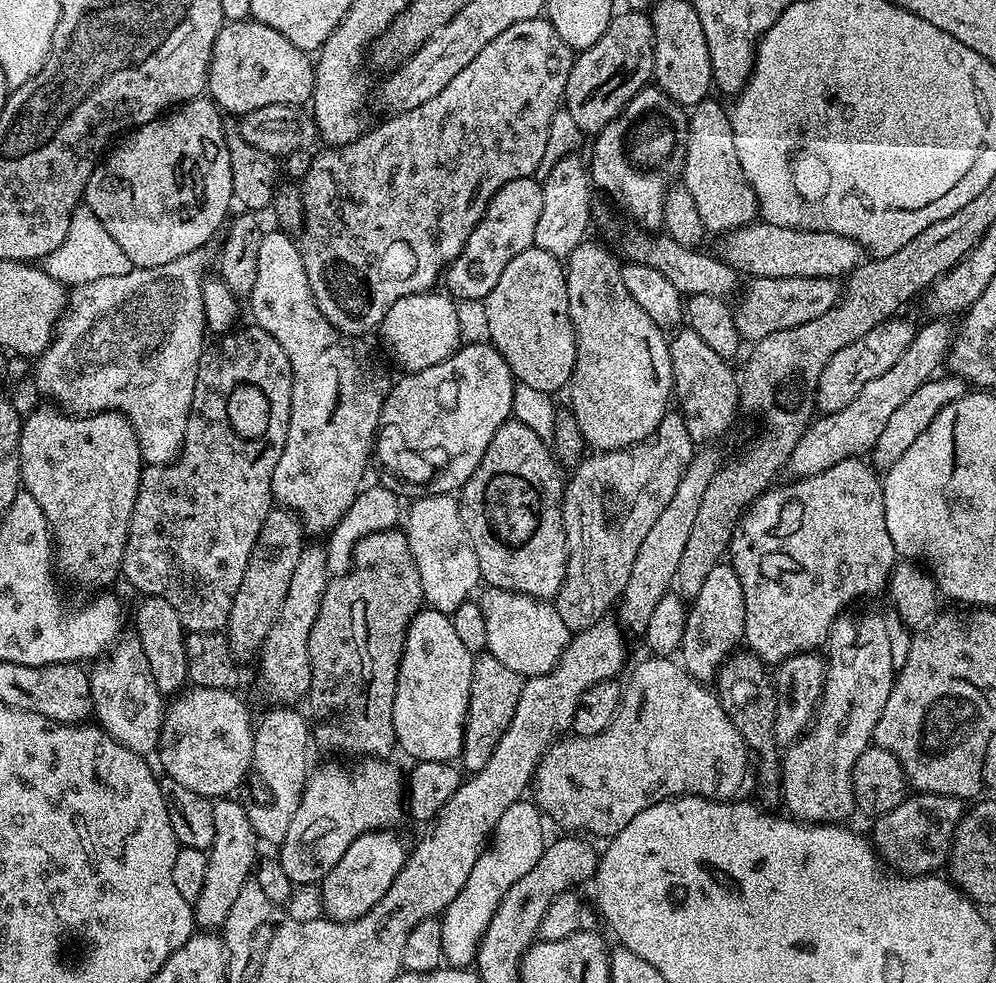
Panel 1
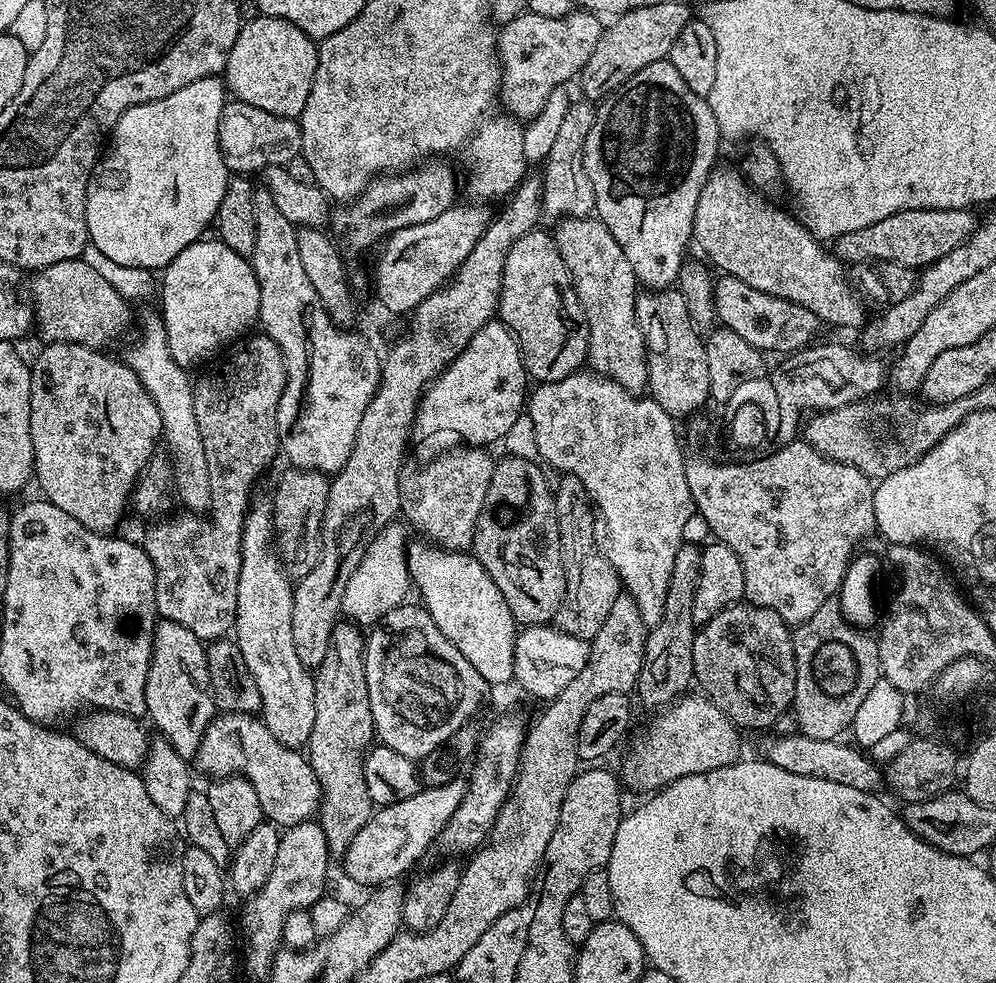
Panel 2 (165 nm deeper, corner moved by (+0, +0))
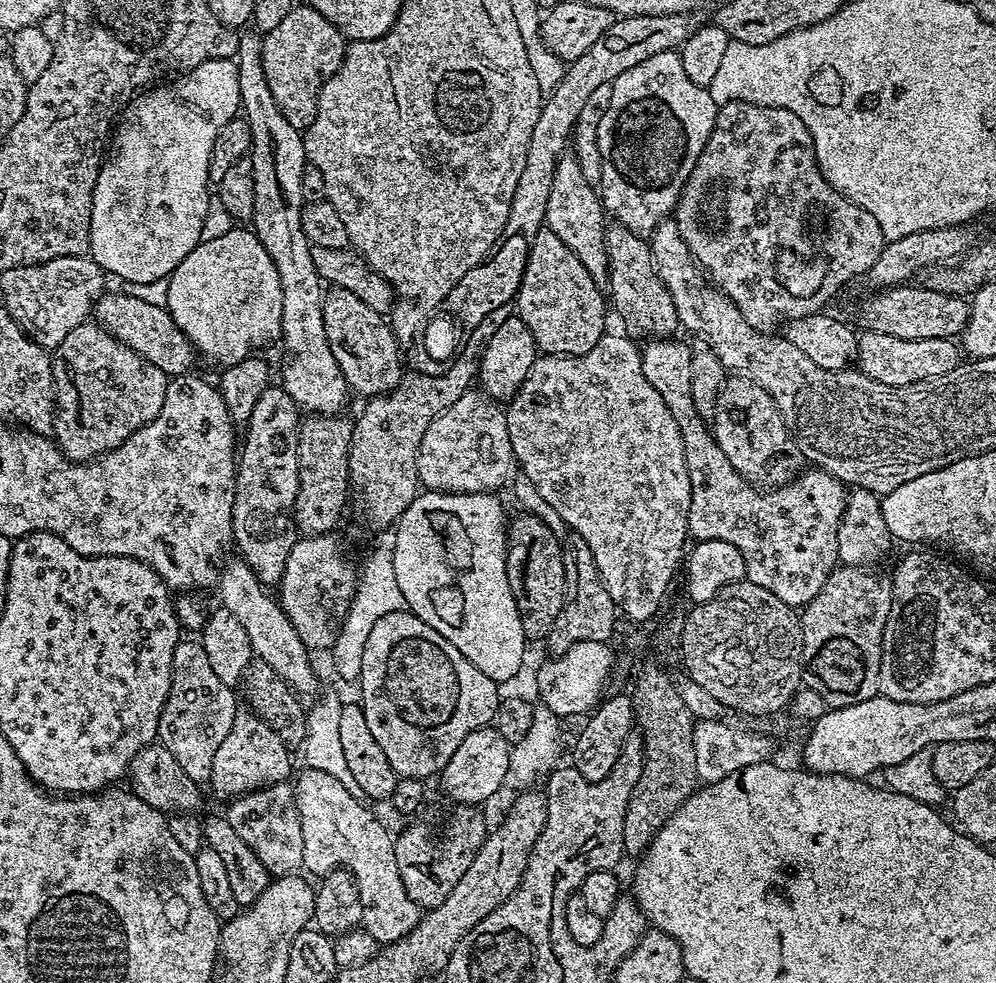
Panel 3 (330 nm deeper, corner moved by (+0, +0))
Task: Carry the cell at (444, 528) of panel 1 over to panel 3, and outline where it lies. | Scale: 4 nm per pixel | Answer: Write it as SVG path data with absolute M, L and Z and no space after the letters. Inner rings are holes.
M469 390L454 402L422 434L422 446L418 450L419 483L434 492L491 492L495 493L514 472L514 457L510 446L510 430L506 426L505 409L483 390Z

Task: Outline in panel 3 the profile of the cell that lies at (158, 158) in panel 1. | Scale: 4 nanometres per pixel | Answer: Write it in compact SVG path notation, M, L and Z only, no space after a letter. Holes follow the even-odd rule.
M235 59L202 62L194 70L141 91L124 109L115 125L106 159L100 165L90 210L88 250L91 260L104 273L117 276L120 282L167 280L178 262L199 246L202 222L206 222L210 203L210 150L214 150L218 130L237 119L240 111Z

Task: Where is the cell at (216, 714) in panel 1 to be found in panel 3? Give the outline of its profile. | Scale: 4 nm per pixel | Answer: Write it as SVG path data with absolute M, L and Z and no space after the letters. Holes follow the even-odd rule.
M310 767L303 771L294 780L296 805L302 822L303 871L323 878L335 868L347 868L356 879L358 894L362 898L362 926L365 930L374 934L380 946L402 939L418 926L422 910L414 898L406 894L406 886L402 886L393 833L388 833L387 826L367 808L369 805L359 795L346 790L333 775Z

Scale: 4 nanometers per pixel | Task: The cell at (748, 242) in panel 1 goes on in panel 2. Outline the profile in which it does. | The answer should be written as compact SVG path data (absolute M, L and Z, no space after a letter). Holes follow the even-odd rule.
M955 208L954 210L902 210L874 222L862 230L847 232L837 236L834 241L834 255L845 265L861 264L867 260L898 262L913 270L923 270L928 265L946 258L950 250L958 250L967 242L978 223L972 208Z

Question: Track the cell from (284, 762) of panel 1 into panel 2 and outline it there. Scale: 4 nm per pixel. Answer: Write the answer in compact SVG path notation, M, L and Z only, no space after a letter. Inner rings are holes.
M253 499L252 503L248 505L248 514L244 517L244 529L242 530L242 570L238 574L238 606L236 607L234 639L238 650L242 650L242 658L246 658L246 666L250 666L250 674L254 674L254 682L258 682L258 694L260 695L259 715L262 717L265 726L270 730L270 734L274 734L274 738L278 738L280 744L285 744L287 748L300 750L307 745L310 730L314 730L314 690L316 689L316 682L313 673L302 662L302 658L298 658L298 650L294 650L294 634L292 633L292 623L294 622L293 587L293 581L288 573L284 571L284 564L280 560L280 554L276 547L276 527L272 521L271 499Z

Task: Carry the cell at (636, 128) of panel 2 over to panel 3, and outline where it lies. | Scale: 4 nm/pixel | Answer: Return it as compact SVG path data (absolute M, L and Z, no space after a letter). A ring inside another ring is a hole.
M676 50L654 54L653 57L646 58L644 62L639 62L630 70L626 70L611 85L610 106L606 106L606 114L602 114L602 122L598 122L598 151L602 154L602 178L598 185L600 203L603 204L605 213L613 221L626 226L631 232L651 234L655 232L663 220L667 220L673 215L676 201L680 199L684 184L688 181L689 174L694 170L698 158L704 153L706 142L714 130L718 105L714 102L714 98L707 88L698 86L698 82L690 82L690 78L686 78L686 70L682 70L682 58L679 51Z

